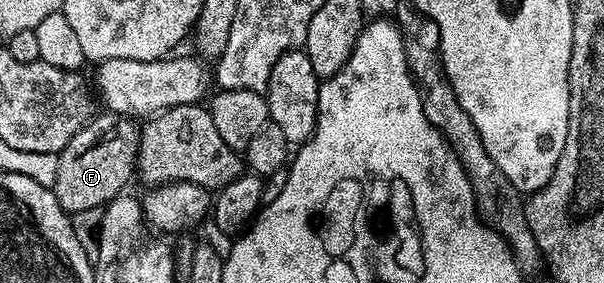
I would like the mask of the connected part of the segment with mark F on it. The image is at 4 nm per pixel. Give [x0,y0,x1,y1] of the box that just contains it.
[52,114,139,213]

